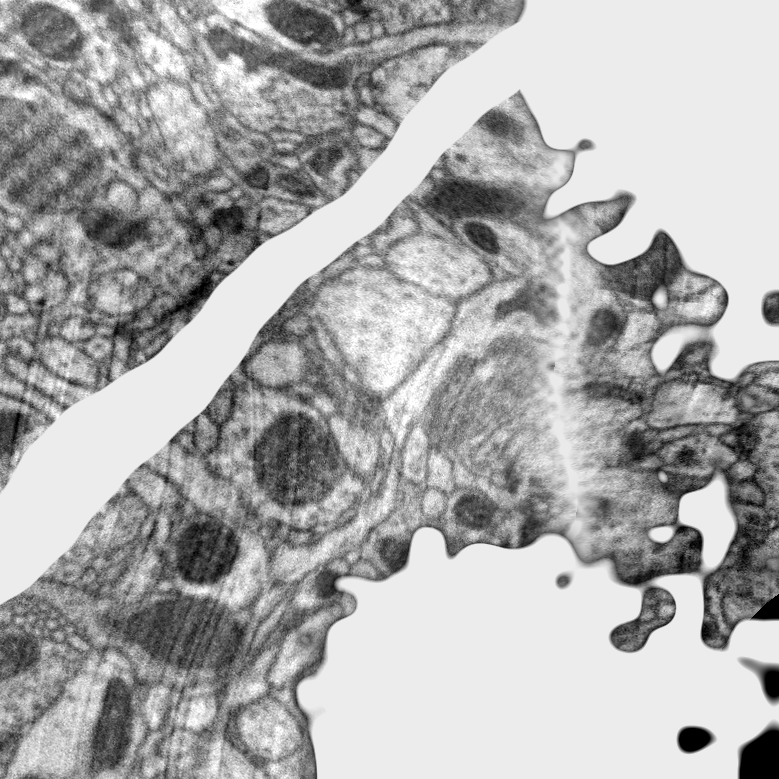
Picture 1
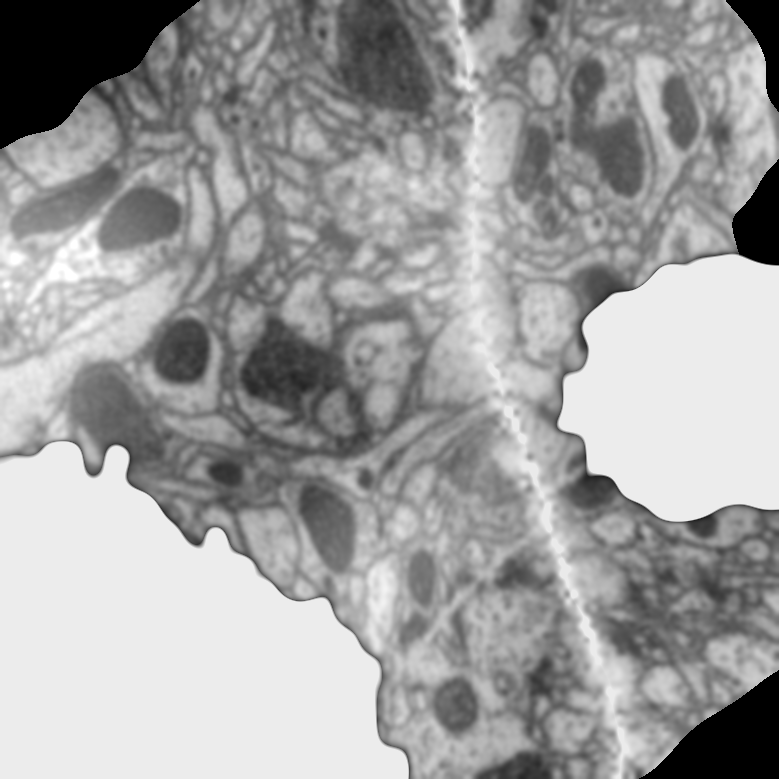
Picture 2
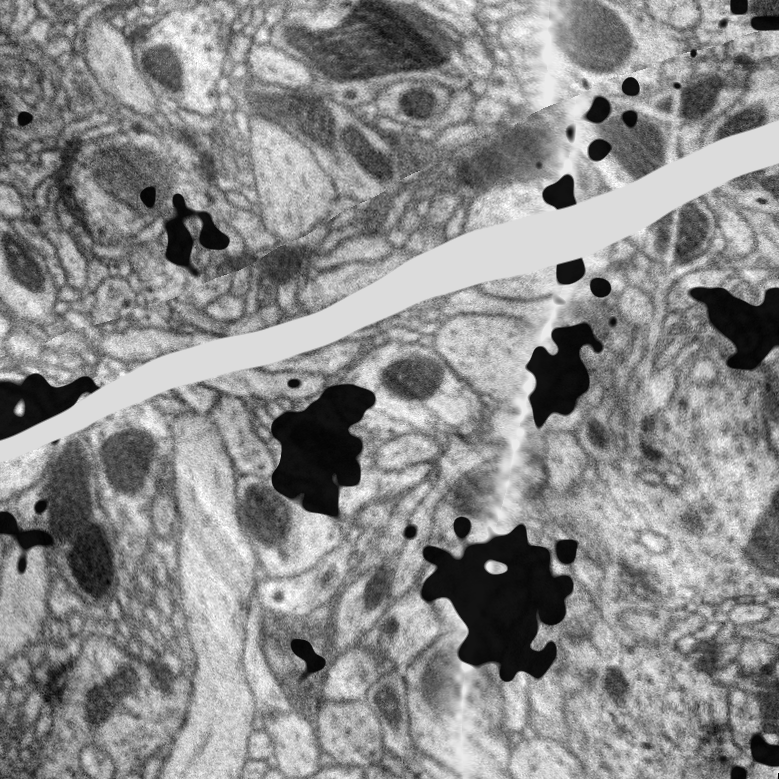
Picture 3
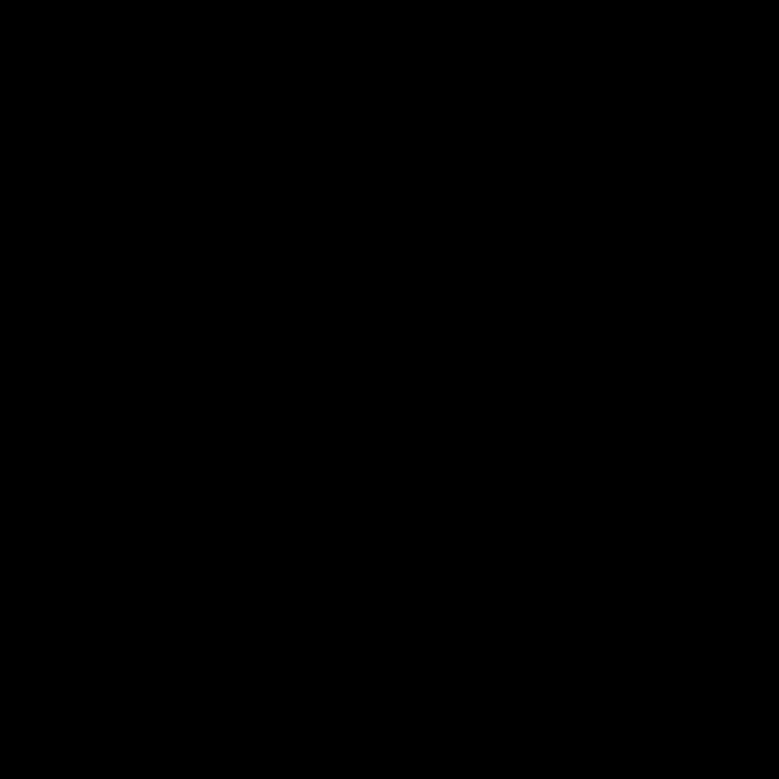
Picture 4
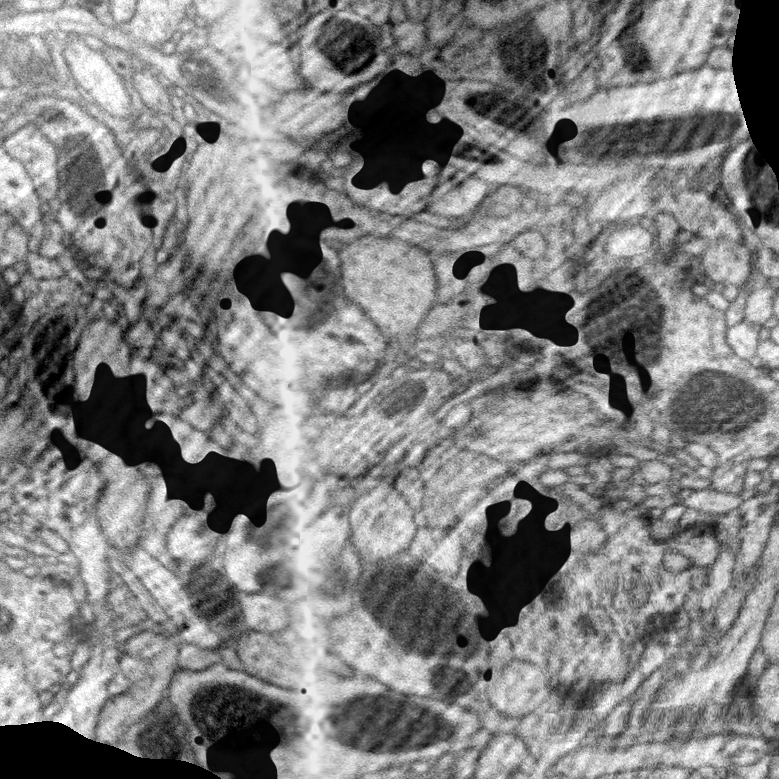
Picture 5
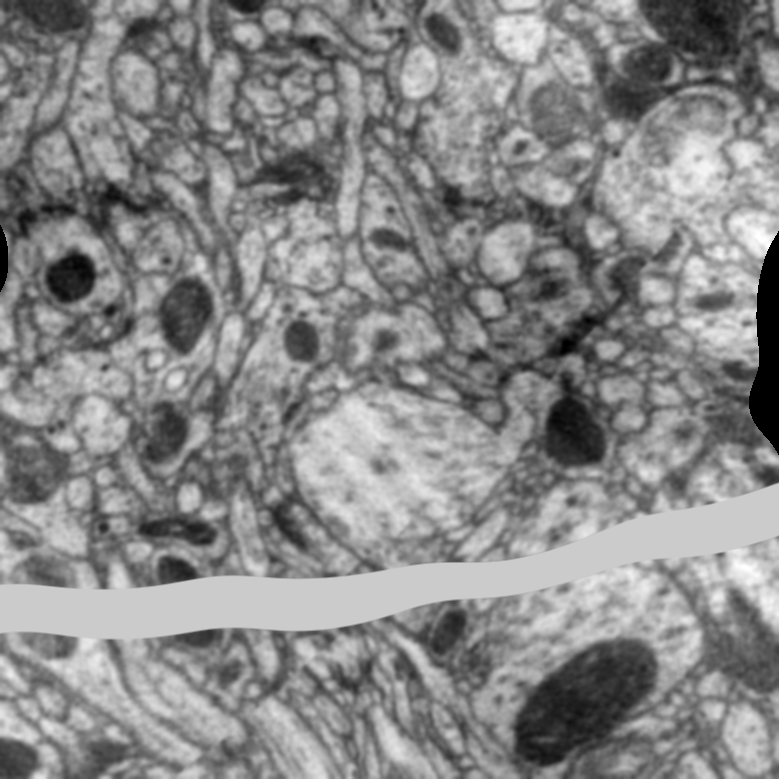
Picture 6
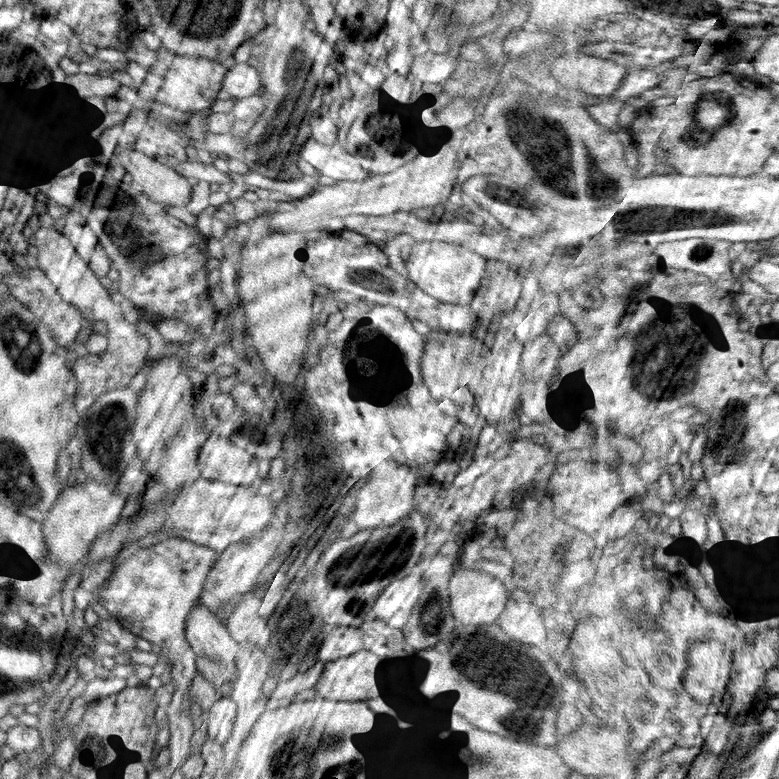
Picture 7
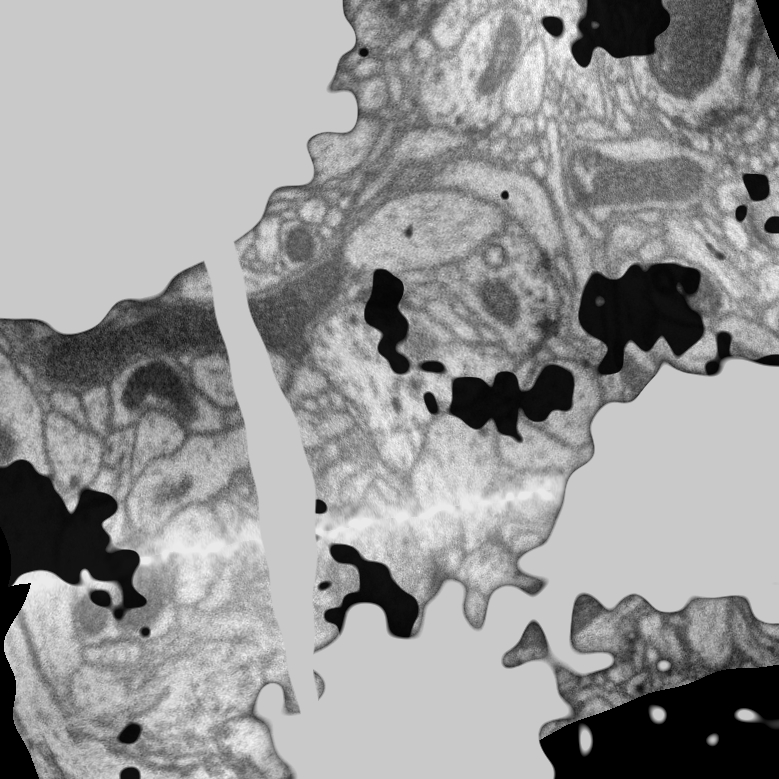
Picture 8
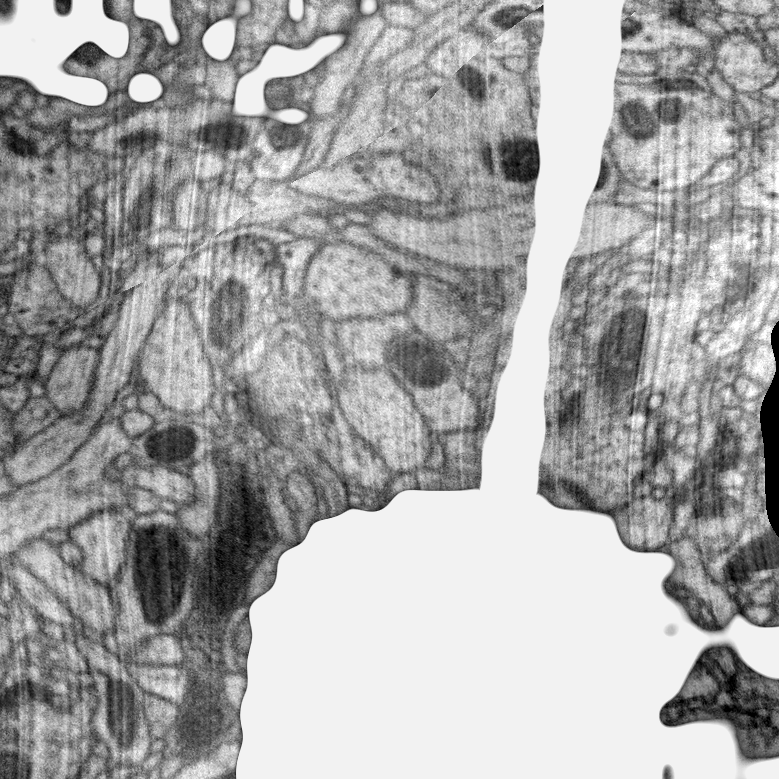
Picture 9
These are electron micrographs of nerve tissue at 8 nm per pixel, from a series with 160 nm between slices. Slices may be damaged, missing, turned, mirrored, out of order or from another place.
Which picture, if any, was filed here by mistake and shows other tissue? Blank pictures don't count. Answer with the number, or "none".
6

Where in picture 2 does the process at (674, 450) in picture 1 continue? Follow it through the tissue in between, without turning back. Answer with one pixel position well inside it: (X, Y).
(568, 732)

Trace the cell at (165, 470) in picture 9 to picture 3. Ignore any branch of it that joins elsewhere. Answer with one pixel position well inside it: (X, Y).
(251, 456)

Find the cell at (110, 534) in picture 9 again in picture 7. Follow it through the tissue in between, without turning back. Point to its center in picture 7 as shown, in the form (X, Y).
(153, 593)

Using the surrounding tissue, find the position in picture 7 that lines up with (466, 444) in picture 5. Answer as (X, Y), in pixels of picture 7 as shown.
(551, 522)

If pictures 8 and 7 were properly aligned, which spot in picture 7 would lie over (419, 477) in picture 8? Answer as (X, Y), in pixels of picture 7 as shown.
(497, 419)

